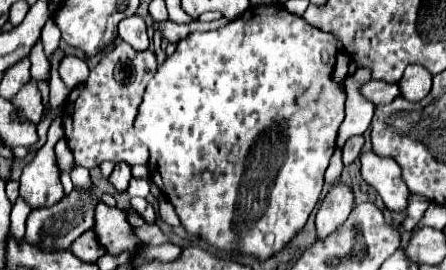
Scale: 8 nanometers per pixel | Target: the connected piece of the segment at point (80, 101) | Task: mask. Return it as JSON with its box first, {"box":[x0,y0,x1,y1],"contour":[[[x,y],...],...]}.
{"box":[62,42,158,168],"contour":[[[118,42],[112,52],[108,52],[98,66],[90,72],[86,84],[74,88],[66,102],[62,124],[66,132],[66,142],[74,154],[74,160],[84,168],[100,166],[104,160],[134,164],[148,164],[148,148],[134,136],[134,120],[138,116],[138,106],[142,94],[156,74],[158,62],[152,50],[138,52],[126,42]]]}

